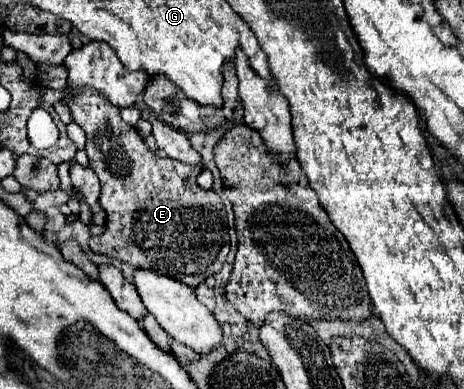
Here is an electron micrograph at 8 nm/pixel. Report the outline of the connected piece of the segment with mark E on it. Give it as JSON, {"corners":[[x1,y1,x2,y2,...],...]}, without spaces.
{"corners":[[37,64,39,80,51,90,67,92,65,100,71,108,73,122,77,122,87,134,87,156,91,160,93,172,101,180,101,198,99,204,107,214,107,230,101,236,89,240,91,250,107,254,129,262,135,268,149,268,169,278,175,278,191,288,201,284,207,276,213,276,221,270,227,252,229,252,229,234,227,234,227,212,215,190,203,190,197,184,197,174,201,166,189,166,173,158,161,158,155,152,147,150,139,132,121,120,119,108,115,108,107,98,99,96,93,90,71,90,67,86,65,66]]}

